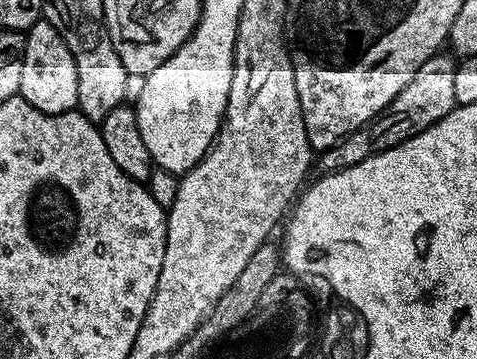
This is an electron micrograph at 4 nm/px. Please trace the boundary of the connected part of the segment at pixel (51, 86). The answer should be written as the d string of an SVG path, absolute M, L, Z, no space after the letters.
M45 21L33 23L25 32L24 61L20 73L20 89L18 94L28 105L40 109L40 113L59 115L75 110L78 105L78 78L76 77L76 61L64 45L58 30Z

